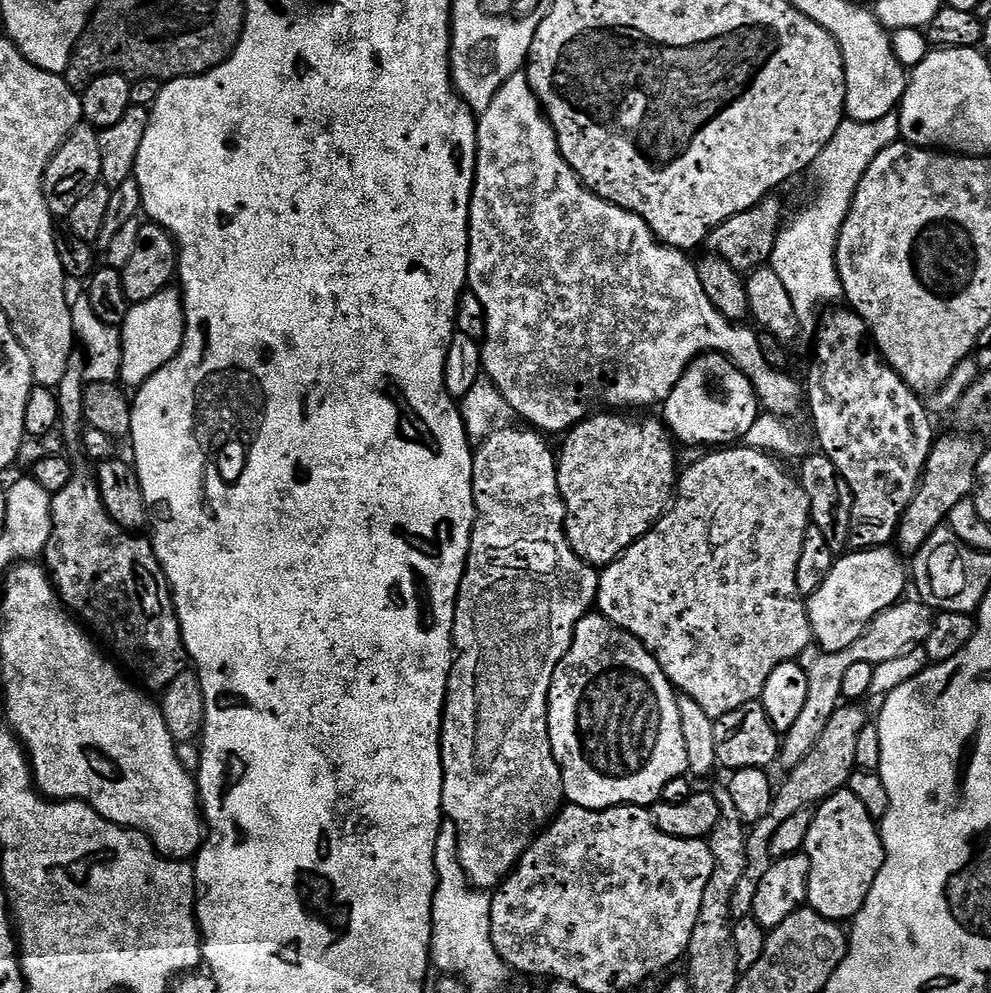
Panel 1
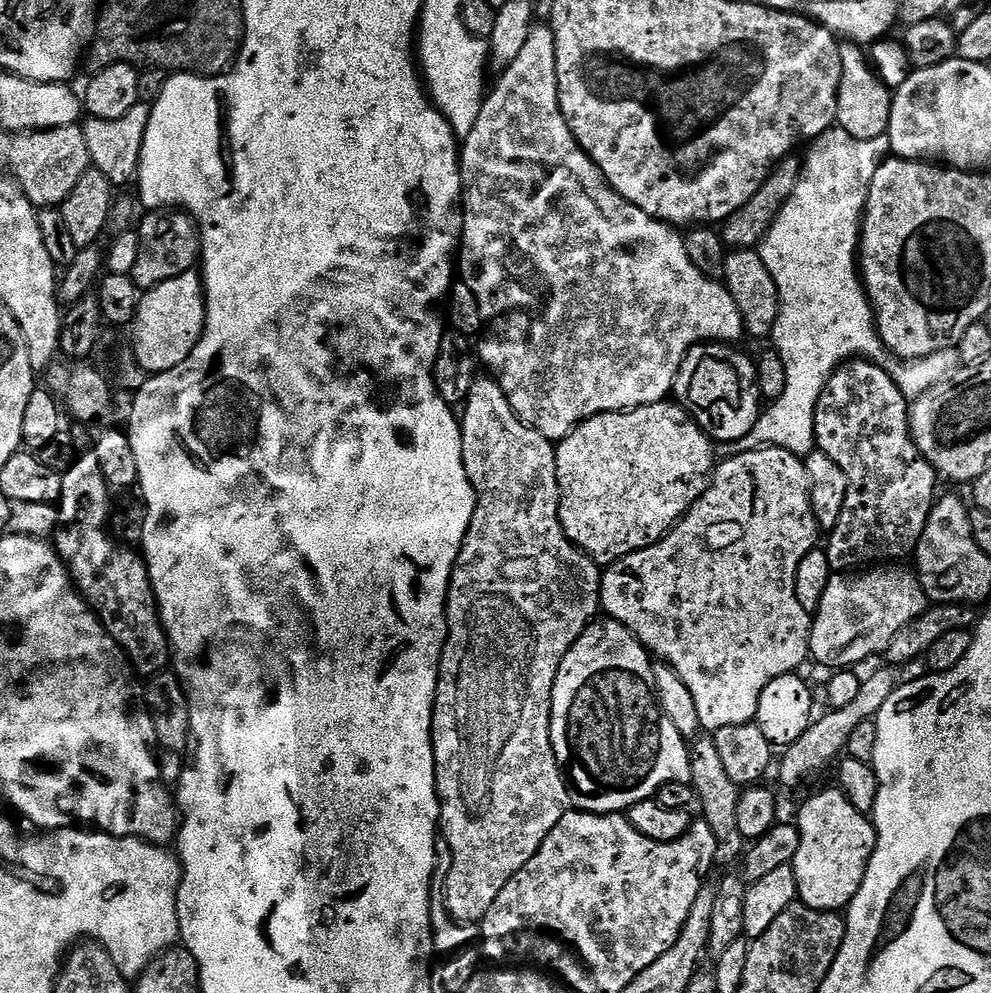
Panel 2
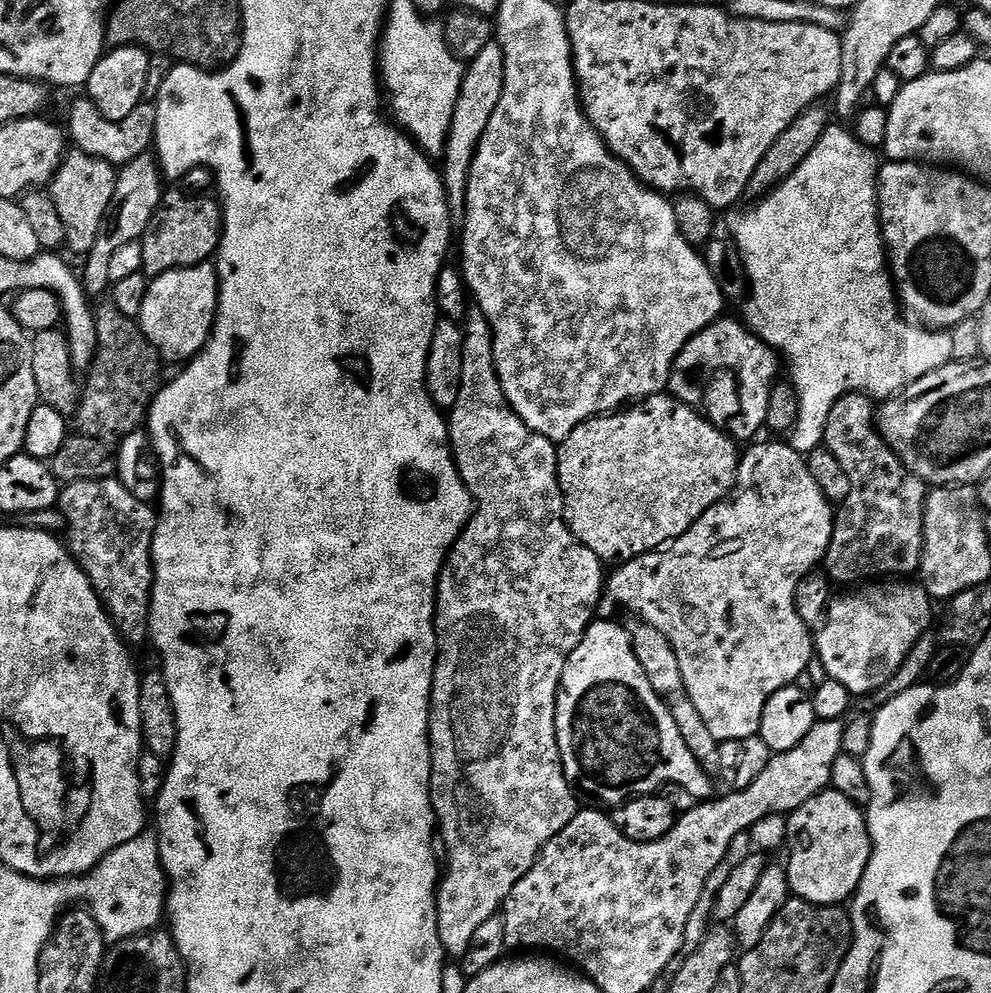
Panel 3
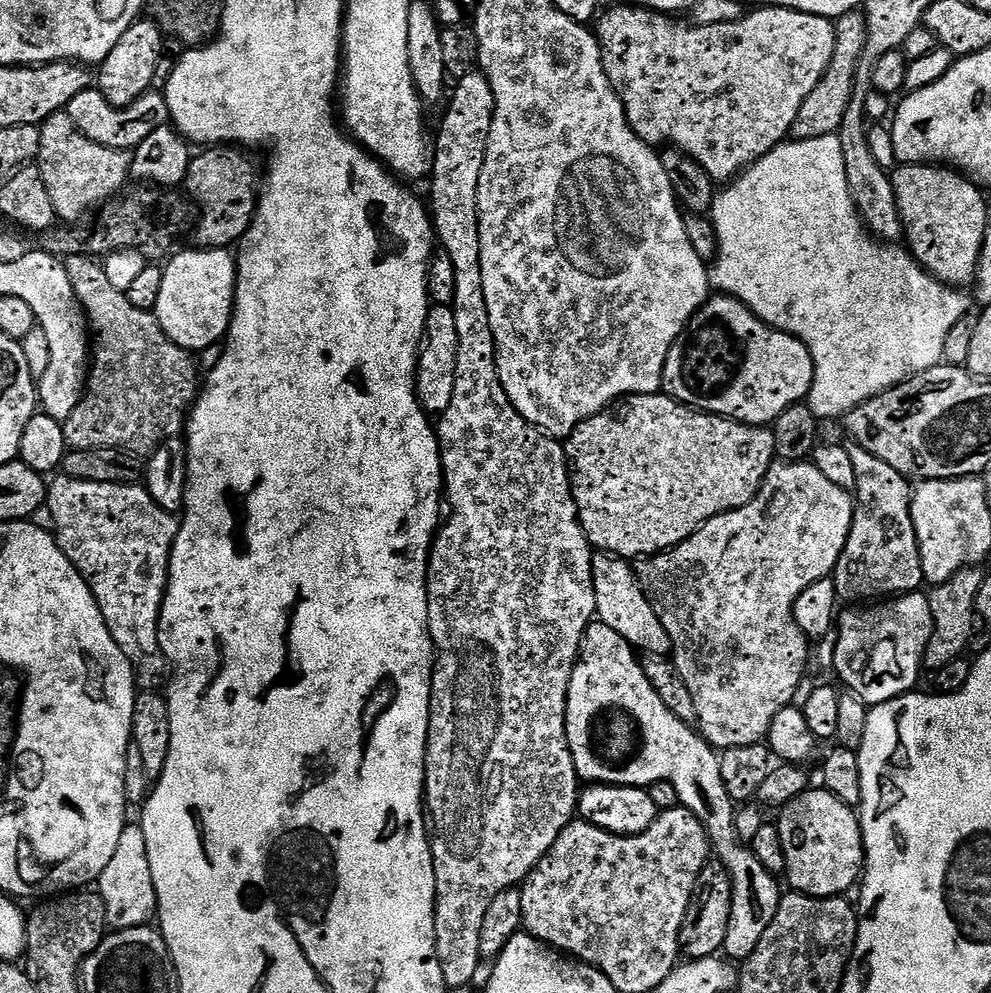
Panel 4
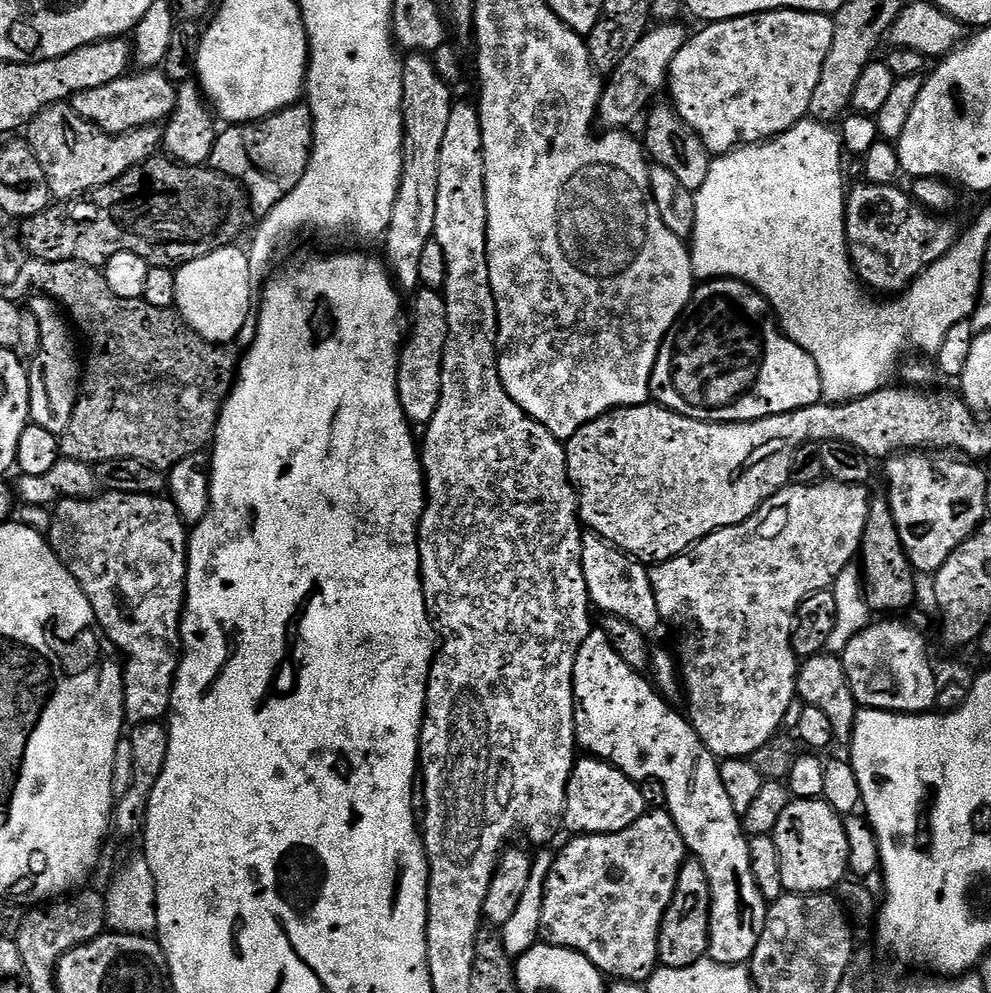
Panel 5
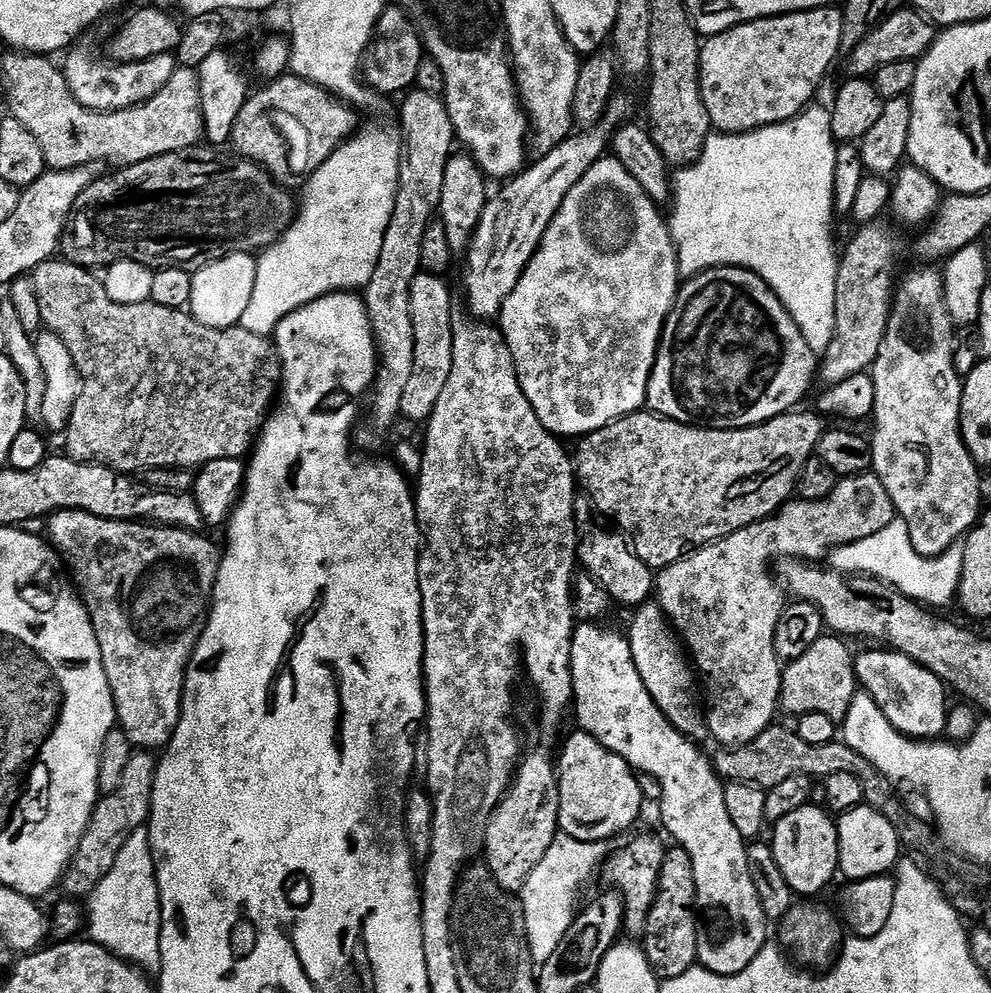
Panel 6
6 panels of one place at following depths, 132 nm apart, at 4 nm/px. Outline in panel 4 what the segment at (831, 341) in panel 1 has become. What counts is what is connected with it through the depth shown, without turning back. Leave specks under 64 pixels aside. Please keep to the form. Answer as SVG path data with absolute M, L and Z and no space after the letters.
M849 443L847 450L854 466L856 491L850 534L831 577L837 597L841 601L876 602L897 594L919 593L926 581L912 517L913 485L894 466L886 466L886 462L874 458L870 450L862 450L862 446L854 443Z

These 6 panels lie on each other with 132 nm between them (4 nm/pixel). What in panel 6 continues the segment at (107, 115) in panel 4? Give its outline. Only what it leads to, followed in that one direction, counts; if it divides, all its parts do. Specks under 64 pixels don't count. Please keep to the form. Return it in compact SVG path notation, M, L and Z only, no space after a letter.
M75 48L63 57L65 60L64 64L62 63L62 71L70 86L70 94L74 94L74 98L78 98L82 106L95 112L126 110L130 106L138 106L154 98L154 94L158 94L162 86L166 86L166 82L174 78L178 67L176 57L171 52L158 54L142 62L118 64L108 58L103 60L92 48Z

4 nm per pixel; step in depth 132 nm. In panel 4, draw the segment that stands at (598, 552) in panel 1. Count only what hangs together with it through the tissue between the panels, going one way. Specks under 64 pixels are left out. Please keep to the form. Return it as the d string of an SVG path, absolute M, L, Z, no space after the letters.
M653 394L651 396L625 396L619 402L613 403L596 416L584 420L572 431L566 440L566 455L574 465L571 473L572 497L576 500L576 511L580 525L588 536L588 542L593 549L611 552L614 556L625 558L647 558L661 552L669 551L691 538L698 529L710 518L721 516L727 512L738 510L746 506L759 494L760 484L777 459L776 433L771 427L742 424L738 420L730 420L726 416L713 416L710 412L702 412L688 407L667 394Z

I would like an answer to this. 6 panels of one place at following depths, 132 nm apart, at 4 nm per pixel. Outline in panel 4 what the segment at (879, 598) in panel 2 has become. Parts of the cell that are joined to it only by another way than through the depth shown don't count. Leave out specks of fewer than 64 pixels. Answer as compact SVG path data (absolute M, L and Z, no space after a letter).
M900 594L891 602L877 603L875 608L876 612L848 612L845 616L843 613L844 628L837 627L834 632L835 675L844 676L844 684L848 687L845 689L865 702L893 700L913 691L917 687L916 675L924 668L924 651L932 637L932 611L927 595Z

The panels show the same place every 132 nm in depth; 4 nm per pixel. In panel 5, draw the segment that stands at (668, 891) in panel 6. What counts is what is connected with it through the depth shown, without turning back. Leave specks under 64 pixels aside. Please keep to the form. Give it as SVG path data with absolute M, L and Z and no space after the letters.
M688 858L678 876L678 886L674 892L674 898L660 927L660 964L665 968L689 968L708 956L708 939L710 938L712 922L712 890L710 878L706 876L706 870L702 862L695 858Z

